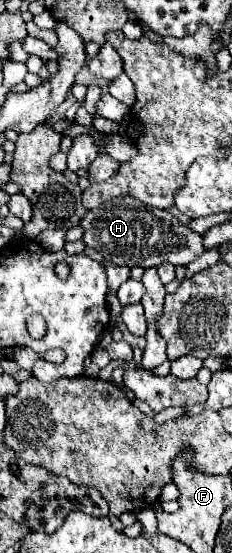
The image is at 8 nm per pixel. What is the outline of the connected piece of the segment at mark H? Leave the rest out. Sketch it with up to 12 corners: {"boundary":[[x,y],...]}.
{"boundary":[[117,197],[87,211],[81,241],[127,267],[189,265],[199,233]]}

